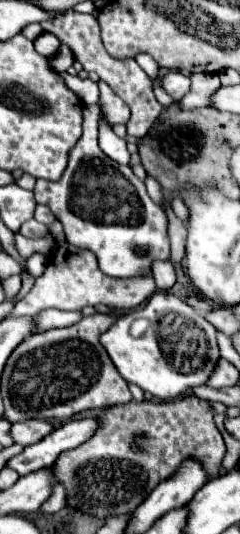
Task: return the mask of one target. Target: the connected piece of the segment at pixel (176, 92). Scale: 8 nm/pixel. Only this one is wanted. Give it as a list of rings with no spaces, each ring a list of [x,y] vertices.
[[[167,71],[163,77],[161,77],[161,87],[175,99],[175,101],[181,101],[183,95],[189,91],[191,87],[191,81],[187,75],[183,73],[177,73],[177,71]]]

